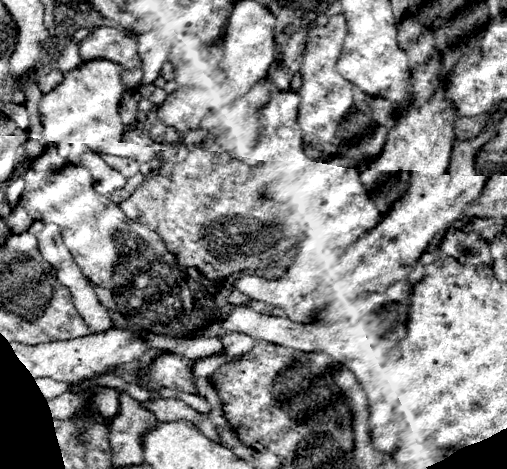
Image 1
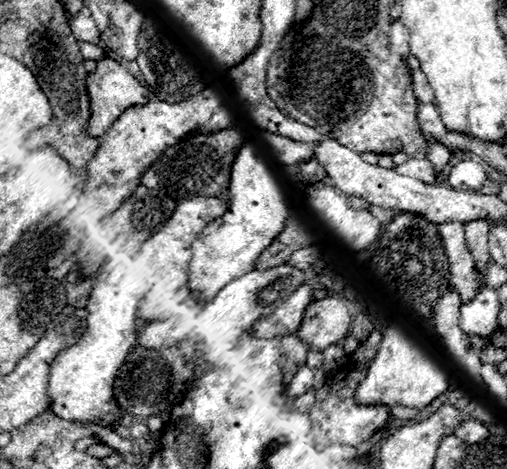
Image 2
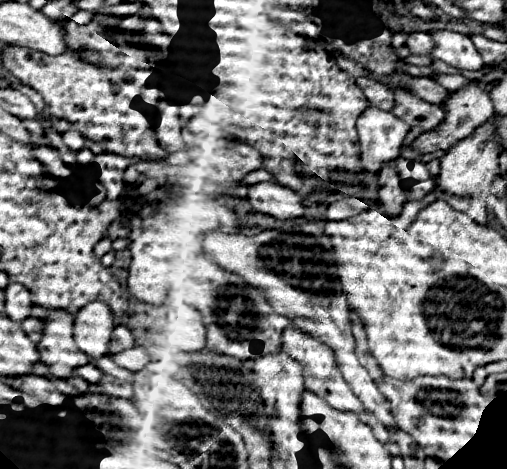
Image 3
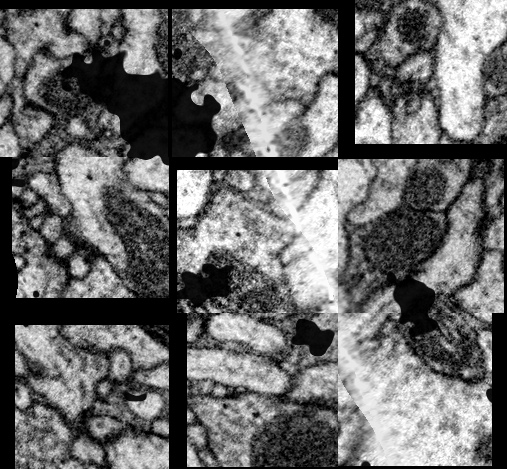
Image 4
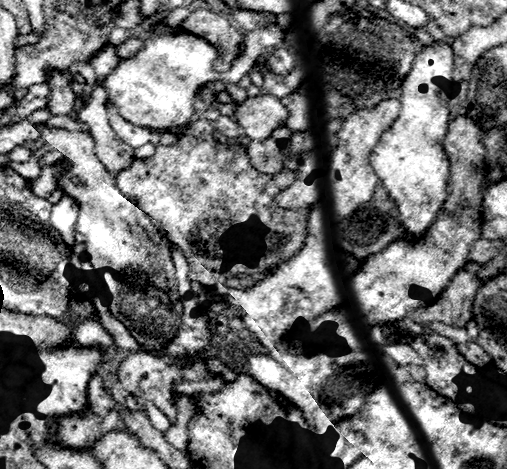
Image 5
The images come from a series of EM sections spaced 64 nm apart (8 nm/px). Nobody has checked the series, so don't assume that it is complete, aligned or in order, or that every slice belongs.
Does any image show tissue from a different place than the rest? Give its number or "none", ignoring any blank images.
3

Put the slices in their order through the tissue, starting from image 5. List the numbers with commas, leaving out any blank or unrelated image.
5, 1, 2, 4

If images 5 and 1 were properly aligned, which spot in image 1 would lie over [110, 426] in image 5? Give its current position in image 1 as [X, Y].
[155, 427]

